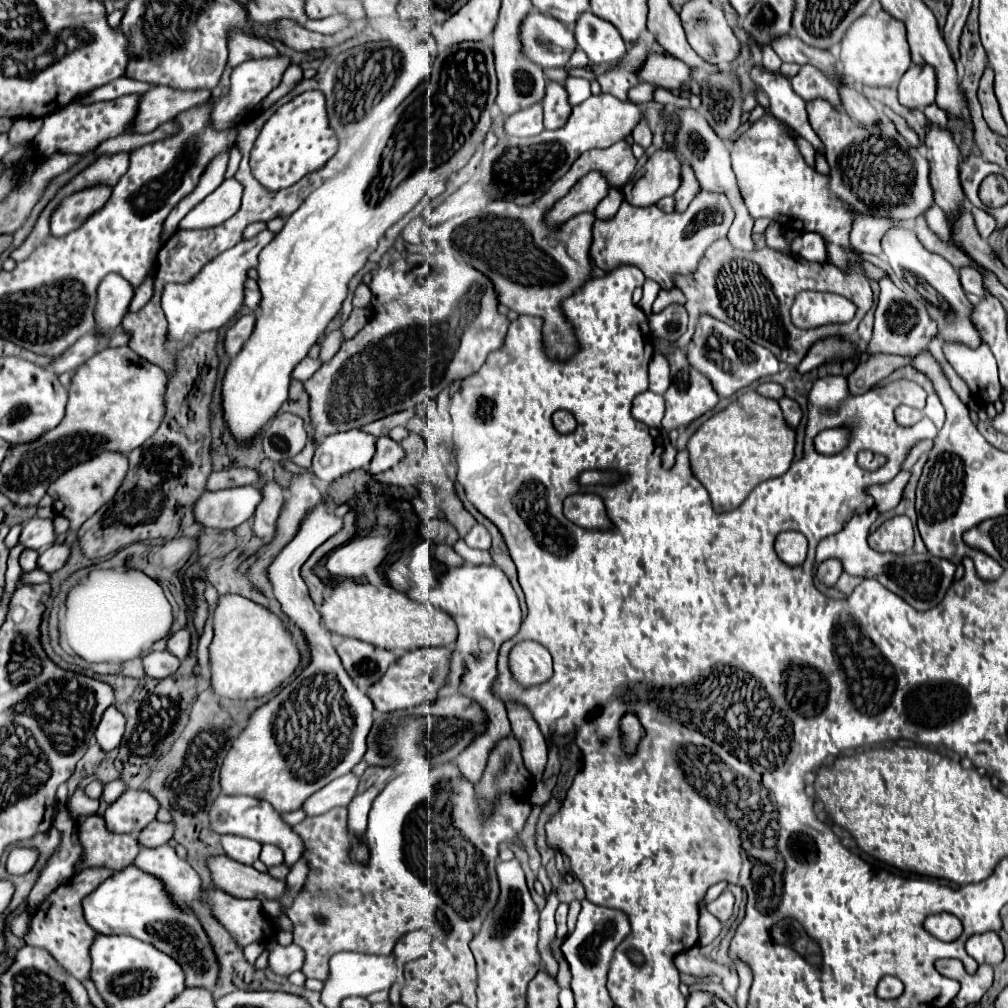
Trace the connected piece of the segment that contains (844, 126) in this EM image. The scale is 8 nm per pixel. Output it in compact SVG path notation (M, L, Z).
M828 100L806 102L806 112L808 112L814 132L824 142L830 174L820 174L812 166L808 166L796 146L796 138L788 133L784 122L778 122L774 116L766 114L760 120L756 120L736 140L736 144L730 150L732 152L732 168L738 178L738 186L744 196L748 214L754 220L756 218L776 220L782 228L792 226L794 230L820 234L826 242L826 254L828 254L830 264L836 264L842 272L848 272L850 268L860 266L864 276L868 276L868 280L878 282L878 280L886 278L888 272L866 262L864 258L860 258L848 242L848 234L852 228L852 210L870 212L874 216L884 216L888 220L900 220L900 222L908 220L906 214L914 214L914 220L918 216L926 214L926 210L934 202L934 192L932 192L932 186L928 180L928 172L930 172L928 160L914 146L906 144L906 140L896 132L892 122L880 122L880 124L876 124L876 128L860 128L860 124L856 124L846 112L832 108L832 104L828 104Z

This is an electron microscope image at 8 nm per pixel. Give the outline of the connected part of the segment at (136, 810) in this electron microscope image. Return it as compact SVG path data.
M126 790L116 802L112 802L104 812L104 822L110 832L116 834L136 834L148 822L154 820L158 802L144 790Z

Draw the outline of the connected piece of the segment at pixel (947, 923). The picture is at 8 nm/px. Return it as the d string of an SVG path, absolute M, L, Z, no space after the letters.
M948 912L928 916L924 920L924 928L926 928L928 934L932 934L934 938L940 938L944 942L956 940L963 930L963 926L961 922L958 922L958 918L950 916Z

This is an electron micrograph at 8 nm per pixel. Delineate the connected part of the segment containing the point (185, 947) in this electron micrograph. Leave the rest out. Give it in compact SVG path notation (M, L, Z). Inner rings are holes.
M136 866L122 868L106 878L92 894L82 900L84 918L98 934L128 934L142 942L160 948L164 954L172 956L186 974L186 986L198 986L212 990L218 978L218 962L202 930L198 918L190 910L180 910L166 896L164 886L158 878L142 872Z

